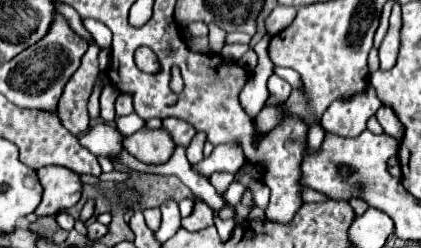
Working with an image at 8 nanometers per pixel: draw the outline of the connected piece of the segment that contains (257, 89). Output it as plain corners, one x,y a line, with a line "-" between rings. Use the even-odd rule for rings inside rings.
262,42
258,46
254,46
254,50
258,52
258,66
256,66
256,70
250,72
248,82
240,92
240,106
252,118
256,118
258,112
264,108
264,102
268,98
266,80
270,78
272,68
274,68
274,64
270,64
270,58
266,56
266,50
262,48

